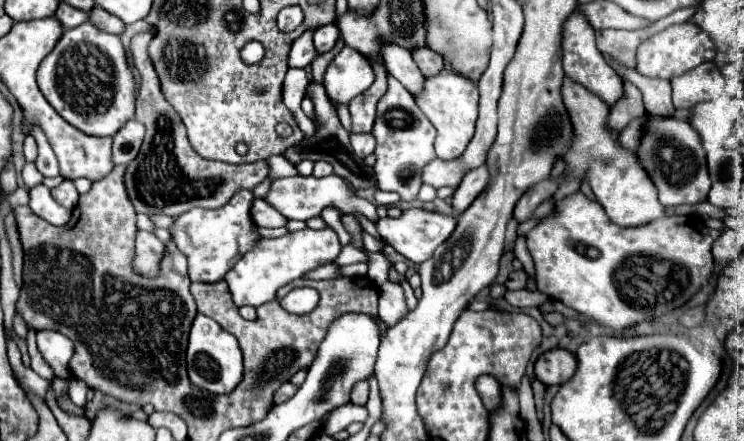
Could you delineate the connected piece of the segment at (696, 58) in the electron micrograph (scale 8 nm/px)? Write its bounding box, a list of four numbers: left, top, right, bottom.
[637,22,715,80]

